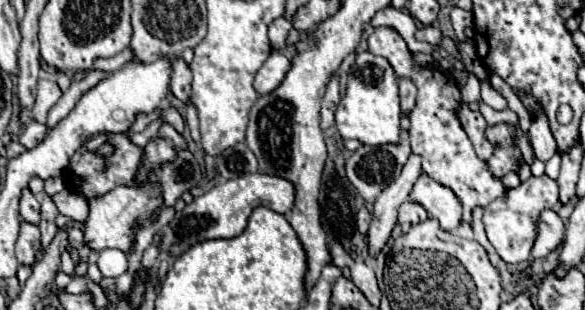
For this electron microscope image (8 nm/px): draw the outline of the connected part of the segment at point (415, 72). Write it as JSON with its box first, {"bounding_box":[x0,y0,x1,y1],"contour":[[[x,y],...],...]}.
{"bounding_box":[368,26,506,224],"contour":[[[380,26],[374,28],[374,32],[368,36],[368,52],[374,56],[382,56],[390,62],[394,68],[396,78],[408,78],[416,84],[418,94],[416,94],[416,106],[410,112],[410,146],[414,154],[422,156],[422,170],[438,180],[440,184],[446,184],[462,202],[464,214],[462,214],[462,224],[470,224],[470,212],[474,206],[486,206],[502,192],[506,190],[504,184],[490,172],[488,164],[480,160],[474,152],[474,146],[470,138],[466,136],[456,112],[460,106],[460,88],[454,80],[452,74],[442,72],[432,66],[418,66],[412,58],[412,52],[408,50],[406,42],[402,36],[390,28],[390,26]]]}

